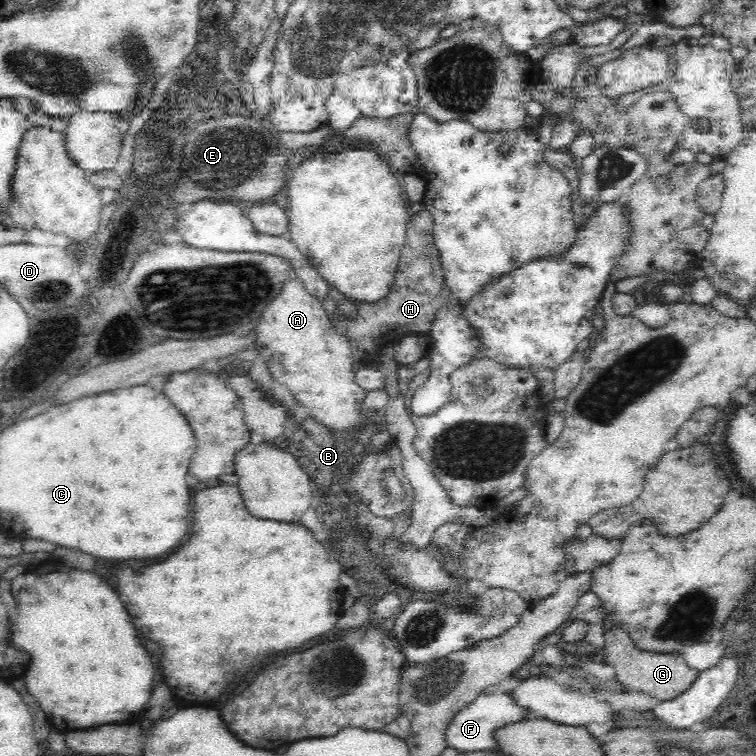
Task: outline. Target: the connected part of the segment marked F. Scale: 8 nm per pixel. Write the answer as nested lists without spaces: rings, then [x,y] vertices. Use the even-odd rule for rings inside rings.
[[[508,684],[494,687],[478,695],[470,704],[461,708],[446,725],[444,741],[446,748],[454,748],[458,752],[476,752],[476,750],[494,750],[494,738],[492,733],[502,725],[513,723],[522,718],[531,718],[524,714],[526,710],[516,706],[509,698]]]

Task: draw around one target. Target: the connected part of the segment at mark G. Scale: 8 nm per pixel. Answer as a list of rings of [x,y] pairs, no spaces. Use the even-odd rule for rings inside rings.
[[[614,627],[604,635],[604,651],[609,657],[607,663],[616,668],[616,680],[623,684],[626,691],[640,691],[659,701],[672,700],[672,697],[684,692],[699,674],[696,670],[690,669],[679,654],[645,651],[638,648],[623,628]]]

